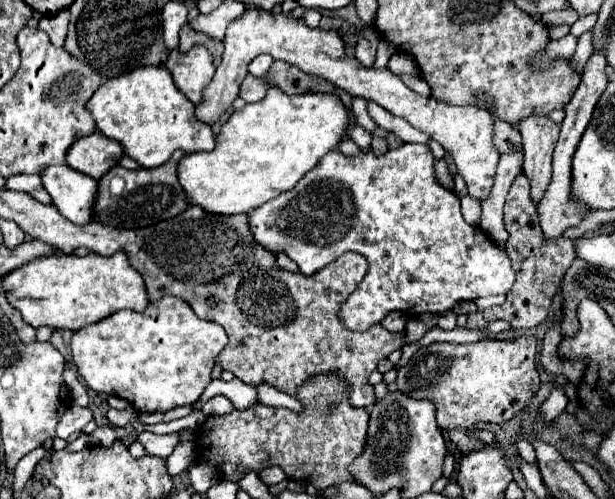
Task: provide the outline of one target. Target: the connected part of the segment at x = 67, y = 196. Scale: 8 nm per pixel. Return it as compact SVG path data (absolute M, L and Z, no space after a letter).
M53 166L41 176L45 190L53 198L55 208L73 224L95 222L95 202L97 202L97 180L75 172L69 166Z

